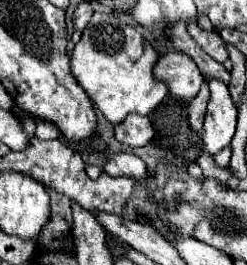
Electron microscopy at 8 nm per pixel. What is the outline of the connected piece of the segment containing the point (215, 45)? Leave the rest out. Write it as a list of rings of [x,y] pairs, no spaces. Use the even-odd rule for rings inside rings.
[[[188,21],[186,23],[186,29],[188,33],[194,37],[194,41],[198,41],[198,45],[210,55],[214,57],[216,61],[224,63],[228,59],[228,49],[226,49],[226,43],[224,39],[216,33],[216,31],[204,31],[198,23],[194,21]]]

